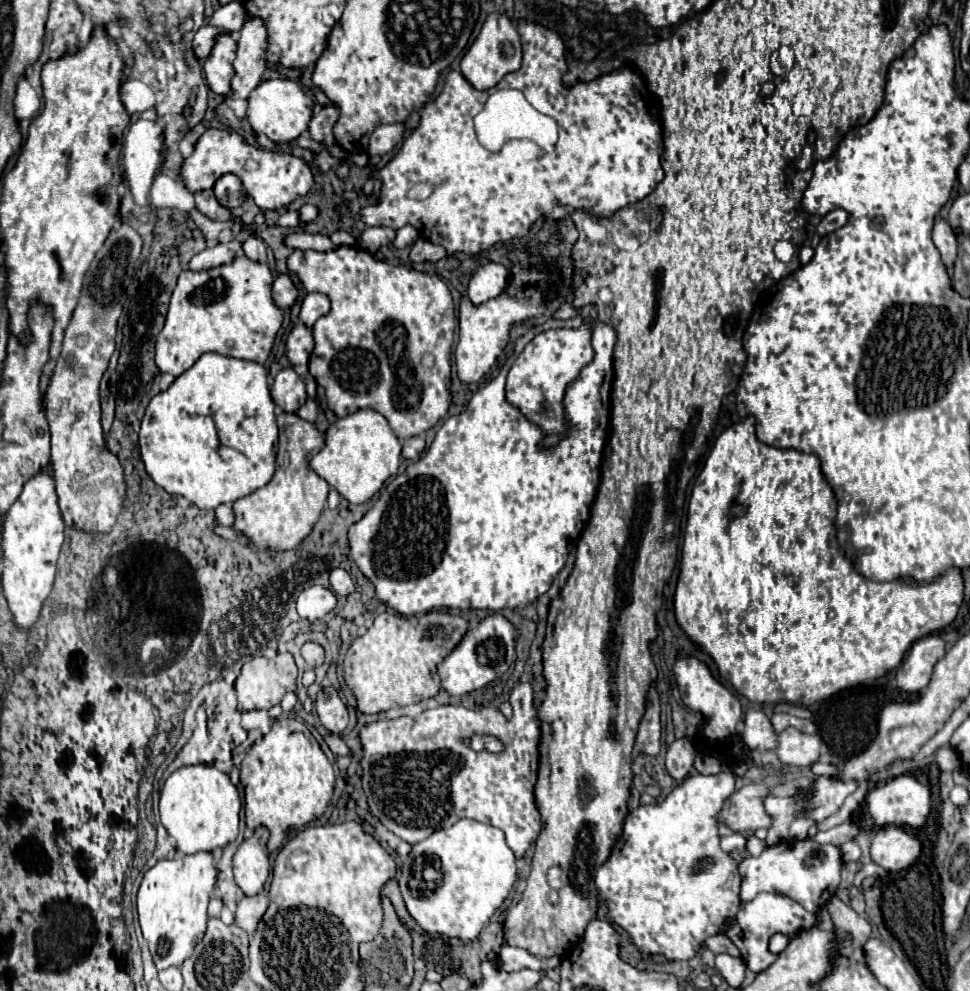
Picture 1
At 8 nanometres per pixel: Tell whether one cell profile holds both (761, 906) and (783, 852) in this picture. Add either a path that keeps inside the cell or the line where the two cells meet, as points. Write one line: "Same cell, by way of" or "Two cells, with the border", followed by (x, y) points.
Two cells, with the border (741, 903), (750, 902), (763, 892), (777, 893), (778, 895), (785, 895), (790, 899), (794, 899), (805, 910), (817, 914)

